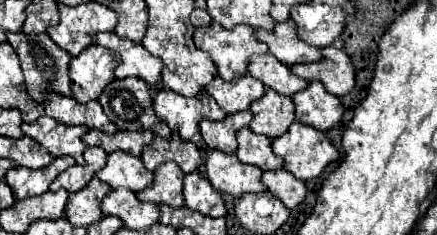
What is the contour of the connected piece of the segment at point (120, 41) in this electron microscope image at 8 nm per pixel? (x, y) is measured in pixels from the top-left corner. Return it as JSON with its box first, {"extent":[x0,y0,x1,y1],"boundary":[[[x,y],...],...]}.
{"extent":[96,34,162,86],"boundary":[[[98,34],[96,36],[96,44],[106,46],[114,52],[118,52],[122,56],[122,64],[116,68],[116,78],[128,78],[128,76],[136,76],[142,78],[146,84],[154,86],[160,78],[160,70],[162,70],[162,60],[152,56],[142,44],[134,44],[126,38],[120,38],[116,34]]]}

